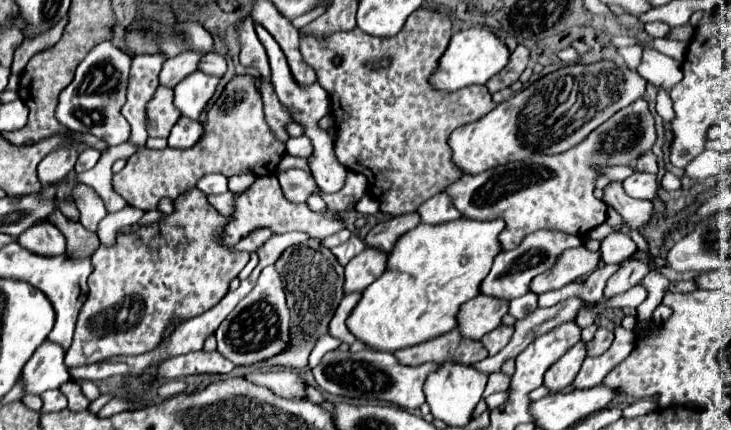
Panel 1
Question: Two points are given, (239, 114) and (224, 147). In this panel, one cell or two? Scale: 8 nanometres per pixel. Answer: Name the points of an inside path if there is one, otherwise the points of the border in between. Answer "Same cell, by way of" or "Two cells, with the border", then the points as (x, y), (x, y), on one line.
Same cell, by way of (232, 130)

